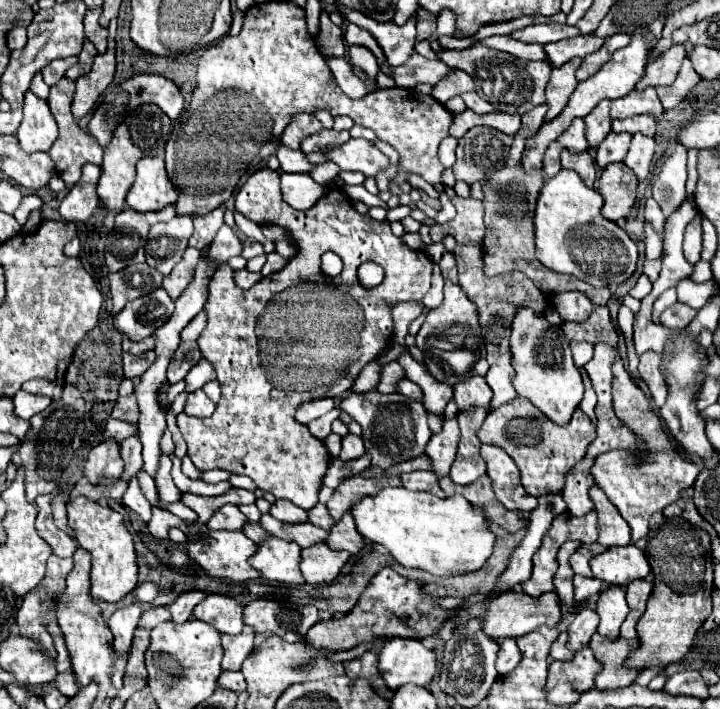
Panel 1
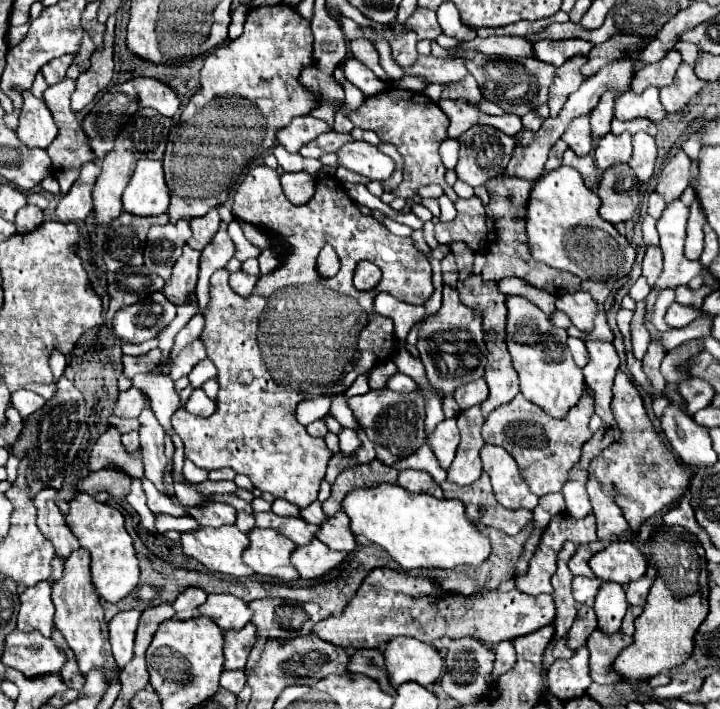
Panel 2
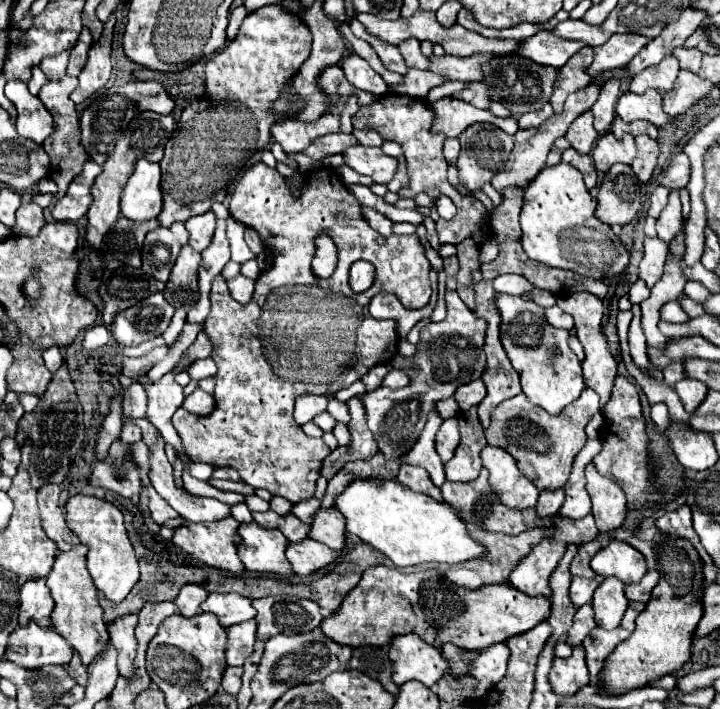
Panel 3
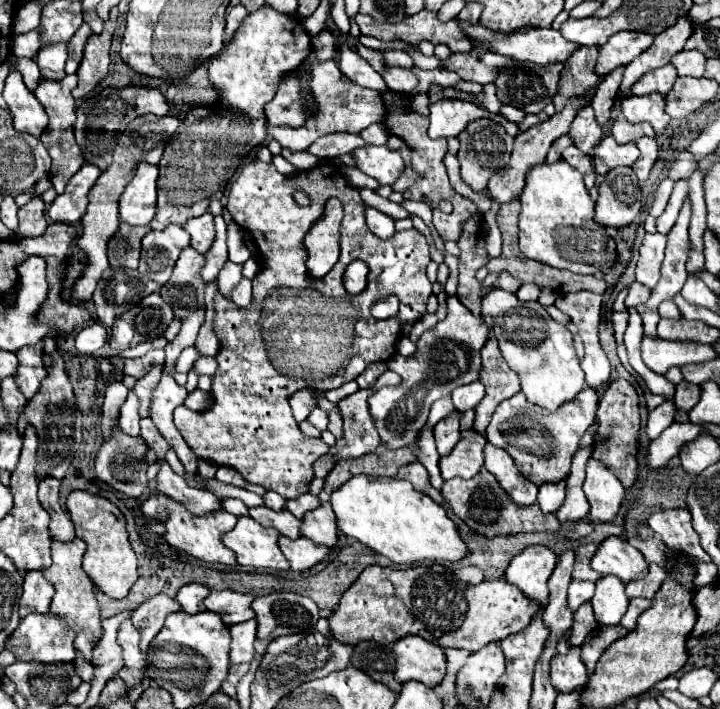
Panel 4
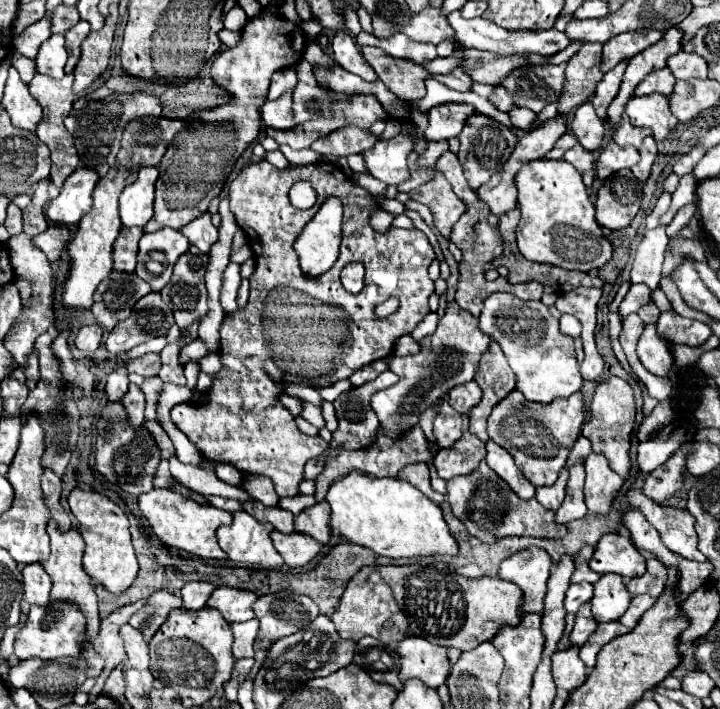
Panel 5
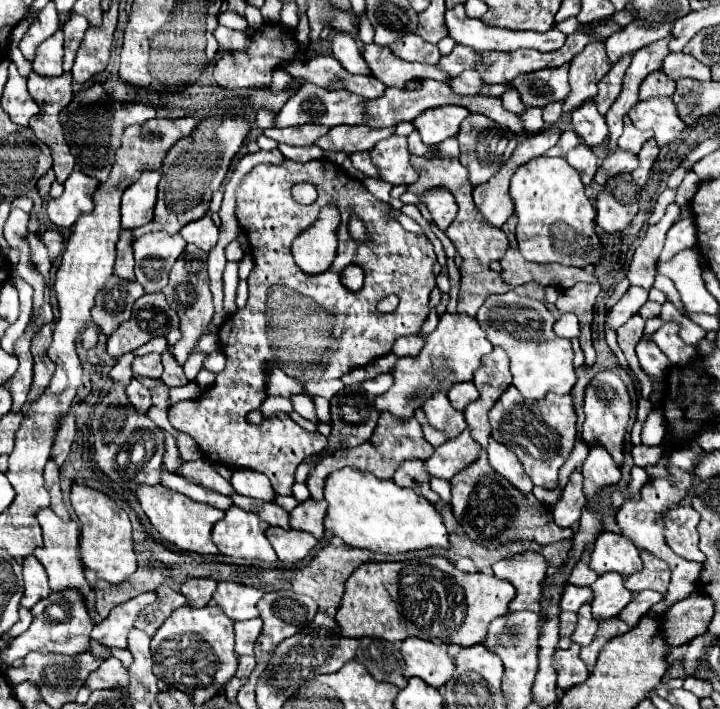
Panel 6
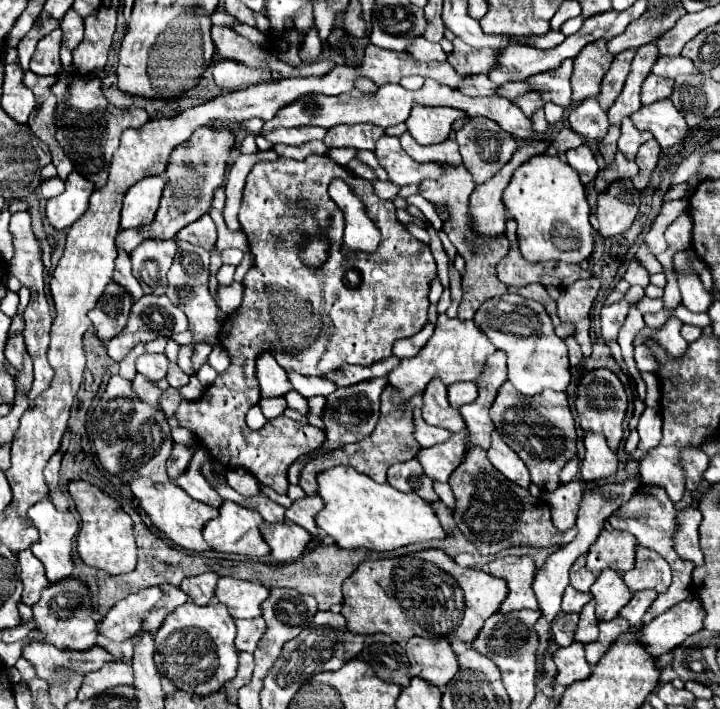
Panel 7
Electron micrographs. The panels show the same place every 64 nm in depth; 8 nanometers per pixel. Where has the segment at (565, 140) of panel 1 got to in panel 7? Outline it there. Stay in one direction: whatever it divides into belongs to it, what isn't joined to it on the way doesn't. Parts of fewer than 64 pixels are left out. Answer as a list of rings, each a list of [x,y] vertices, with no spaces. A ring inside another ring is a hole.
[[[584,100],[584,104],[578,104],[570,110],[568,116],[570,128],[578,132],[588,144],[600,142],[608,132],[608,116],[600,108],[598,100]]]

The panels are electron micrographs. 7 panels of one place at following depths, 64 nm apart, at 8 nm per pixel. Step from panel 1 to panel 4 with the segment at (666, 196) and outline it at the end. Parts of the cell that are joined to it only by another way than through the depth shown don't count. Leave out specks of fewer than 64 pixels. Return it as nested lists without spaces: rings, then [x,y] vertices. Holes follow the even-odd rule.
[[[683,151],[670,166],[668,178],[672,178],[676,182],[680,178],[688,178],[688,176],[692,175],[692,172],[694,172],[693,155],[688,151]]]

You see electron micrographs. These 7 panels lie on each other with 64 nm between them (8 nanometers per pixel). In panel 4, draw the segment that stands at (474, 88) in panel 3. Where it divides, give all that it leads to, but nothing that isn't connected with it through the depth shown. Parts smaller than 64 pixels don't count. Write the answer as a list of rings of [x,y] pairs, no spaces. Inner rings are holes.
[[[492,84],[482,86],[482,92],[474,94],[474,98],[476,98],[486,110],[490,110],[490,112],[498,112],[500,106],[502,106],[502,102],[496,98],[496,88],[494,88]]]

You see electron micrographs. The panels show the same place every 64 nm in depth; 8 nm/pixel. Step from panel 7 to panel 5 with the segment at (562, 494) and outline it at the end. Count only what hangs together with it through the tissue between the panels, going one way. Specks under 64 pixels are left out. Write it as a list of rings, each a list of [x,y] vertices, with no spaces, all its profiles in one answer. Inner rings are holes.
[[[576,460],[574,466],[570,468],[570,478],[566,486],[566,498],[562,506],[556,512],[556,522],[566,524],[570,520],[584,518],[587,514],[587,506],[584,498],[585,469],[584,460]]]

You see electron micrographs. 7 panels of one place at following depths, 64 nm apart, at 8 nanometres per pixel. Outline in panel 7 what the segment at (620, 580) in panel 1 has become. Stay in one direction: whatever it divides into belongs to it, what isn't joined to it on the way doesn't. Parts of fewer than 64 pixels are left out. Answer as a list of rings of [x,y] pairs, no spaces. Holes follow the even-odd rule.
[[[604,530],[590,546],[586,568],[592,570],[596,576],[606,568],[624,574],[634,568],[634,554],[636,540],[632,534],[620,530]]]

